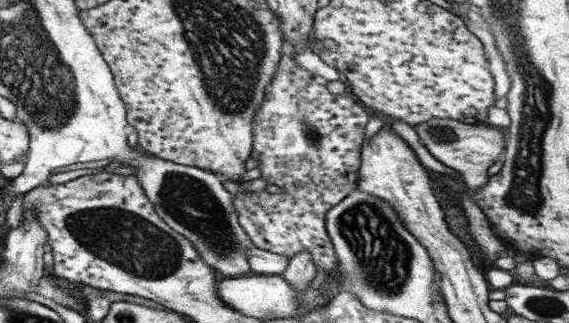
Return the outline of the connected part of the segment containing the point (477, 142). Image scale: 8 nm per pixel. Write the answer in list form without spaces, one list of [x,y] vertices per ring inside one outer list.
[[[432,118],[422,124],[411,126],[419,142],[430,155],[440,161],[462,178],[468,190],[475,190],[488,181],[487,169],[498,161],[498,155],[504,150],[506,139],[503,129],[493,128],[488,125],[467,125],[458,121]]]

